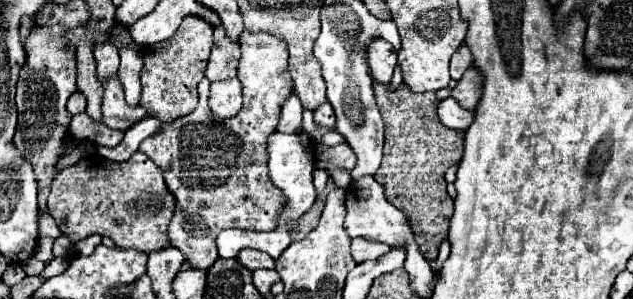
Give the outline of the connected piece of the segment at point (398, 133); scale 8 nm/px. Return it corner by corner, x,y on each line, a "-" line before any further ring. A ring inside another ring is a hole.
373,81
373,89
385,121
385,153
375,181
385,187
387,201
409,217
421,253
435,261
439,245
447,239
449,217
453,215
453,199
447,193
443,175
453,163
461,161
465,131
445,129
437,121
439,101
435,91
413,93
405,83
391,89
391,85
381,85
379,81

